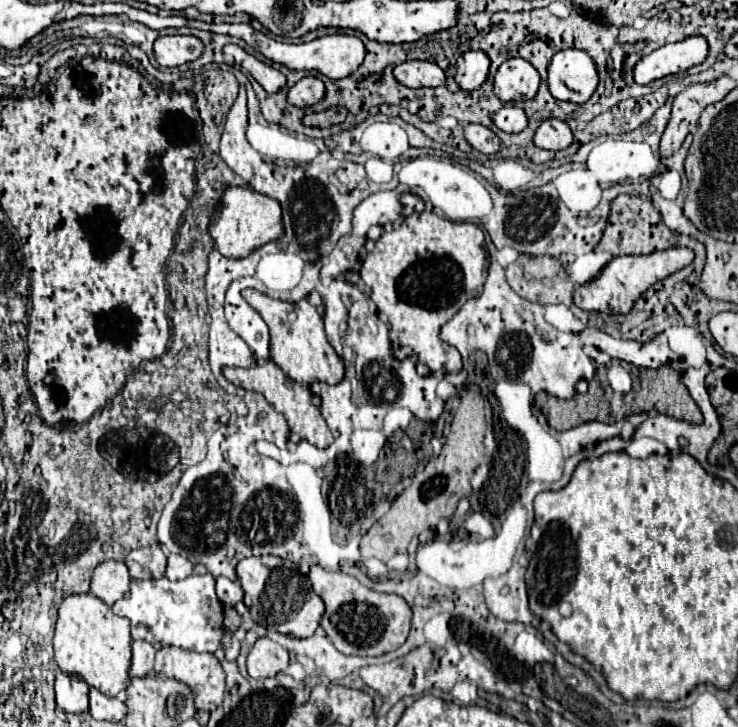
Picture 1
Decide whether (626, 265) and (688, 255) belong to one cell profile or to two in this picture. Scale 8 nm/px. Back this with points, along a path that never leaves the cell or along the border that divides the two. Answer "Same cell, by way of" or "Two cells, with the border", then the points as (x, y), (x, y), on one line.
Same cell, by way of (625, 270)

